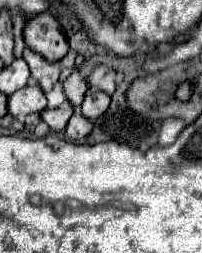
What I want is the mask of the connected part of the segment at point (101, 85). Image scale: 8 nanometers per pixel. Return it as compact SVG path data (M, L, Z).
M98 66L90 76L88 76L88 82L92 88L98 88L106 94L114 94L116 90L116 72L108 66Z

